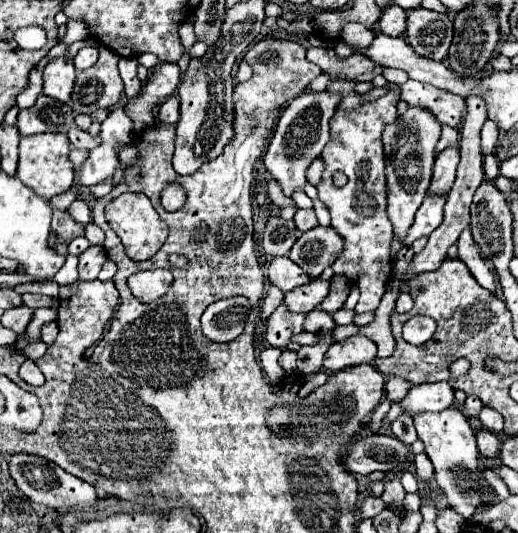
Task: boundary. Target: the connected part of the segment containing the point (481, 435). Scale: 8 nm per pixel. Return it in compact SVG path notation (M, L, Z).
M477 430L477 448L479 452L485 456L485 458L495 458L499 454L499 448L501 448L501 440L491 434L489 430Z

